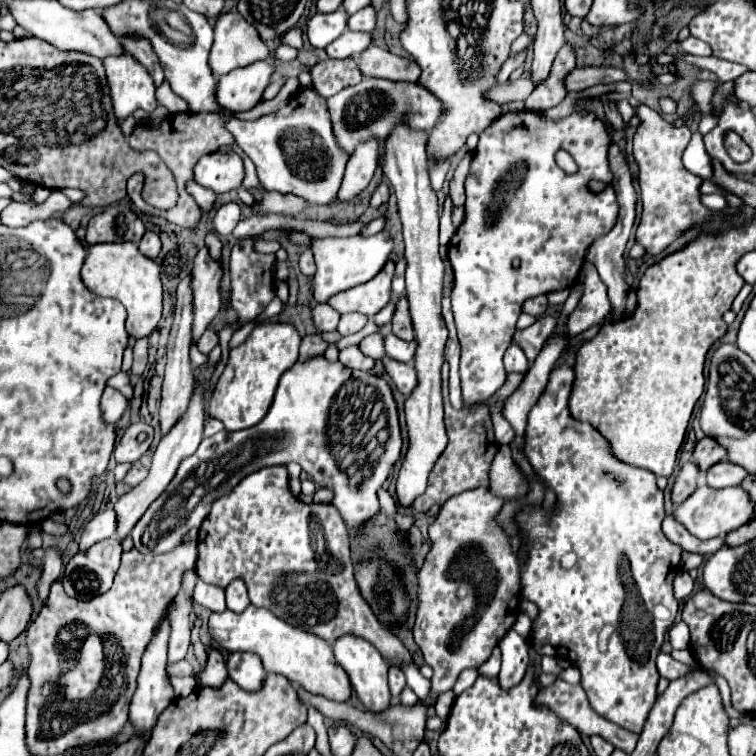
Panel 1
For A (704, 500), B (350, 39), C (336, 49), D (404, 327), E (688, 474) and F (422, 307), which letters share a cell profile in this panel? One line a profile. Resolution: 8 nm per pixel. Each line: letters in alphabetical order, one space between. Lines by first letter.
A
B C
D
E
F

